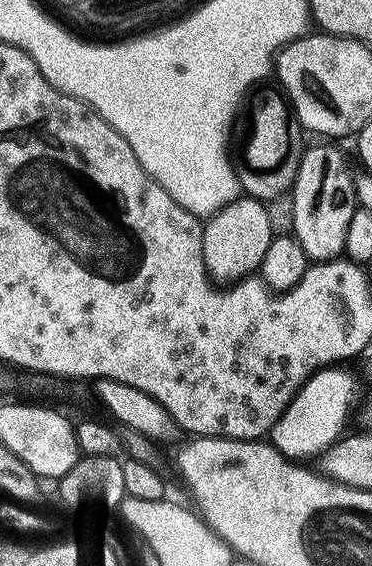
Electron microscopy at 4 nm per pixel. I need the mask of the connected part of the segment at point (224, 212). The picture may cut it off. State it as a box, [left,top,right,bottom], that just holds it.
[202,196,276,284]

